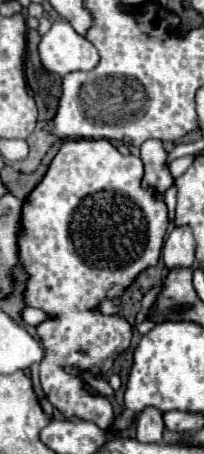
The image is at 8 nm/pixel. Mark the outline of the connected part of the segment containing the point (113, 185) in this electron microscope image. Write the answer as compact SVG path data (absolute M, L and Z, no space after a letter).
M69 139L69 141L63 141L61 149L57 151L57 155L49 163L49 169L47 169L45 177L29 193L29 197L25 199L23 209L21 209L19 241L17 241L17 245L19 245L19 263L21 263L23 271L29 275L27 281L25 281L23 301L25 301L27 307L37 307L37 309L41 309L41 311L47 313L47 319L37 325L37 335L39 335L39 339L43 343L43 349L45 349L43 363L39 363L41 365L41 387L43 387L47 399L51 401L51 405L55 409L59 409L61 415L65 415L65 417L79 417L79 419L85 419L85 421L93 421L101 429L107 429L111 425L111 421L113 421L113 407L111 407L109 399L103 397L103 395L97 395L97 393L89 391L89 389L85 389L85 381L81 377L77 377L73 373L65 373L65 371L69 367L79 367L79 369L85 369L85 371L93 373L95 377L103 377L111 369L115 357L121 351L125 351L129 347L129 343L131 343L131 325L123 317L119 317L119 315L103 315L97 309L97 305L101 301L109 301L109 299L121 297L125 293L125 289L131 287L131 283L139 277L139 273L143 269L153 267L159 261L163 239L165 239L165 233L167 233L167 207L165 207L165 201L157 201L151 191L147 191L147 189L141 187L141 177L143 177L143 163L141 163L141 159L135 157L135 155L121 155L111 141L107 141L107 139Z

